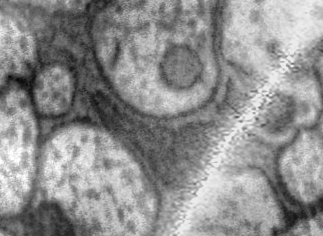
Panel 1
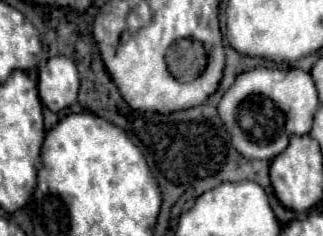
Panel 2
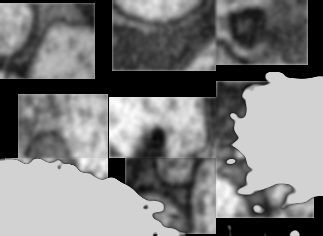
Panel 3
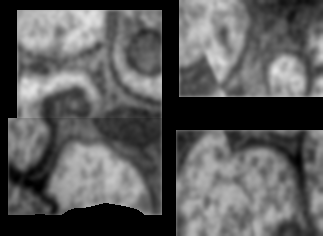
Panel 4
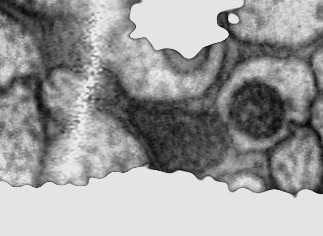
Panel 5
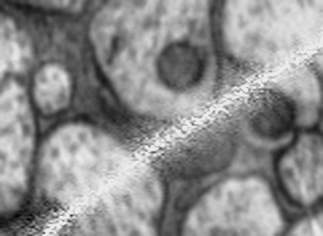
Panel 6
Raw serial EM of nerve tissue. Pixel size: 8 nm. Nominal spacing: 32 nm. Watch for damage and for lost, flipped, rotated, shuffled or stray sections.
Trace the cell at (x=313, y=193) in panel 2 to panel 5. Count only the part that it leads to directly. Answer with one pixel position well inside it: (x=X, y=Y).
(x=296, y=164)

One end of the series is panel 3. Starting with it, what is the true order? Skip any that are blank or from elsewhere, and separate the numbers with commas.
3, 1, 4, 6, 2, 5

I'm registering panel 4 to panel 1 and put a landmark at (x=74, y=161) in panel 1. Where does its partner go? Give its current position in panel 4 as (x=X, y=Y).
(x=264, y=183)

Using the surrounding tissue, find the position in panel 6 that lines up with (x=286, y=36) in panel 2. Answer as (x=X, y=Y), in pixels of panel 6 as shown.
(x=283, y=45)

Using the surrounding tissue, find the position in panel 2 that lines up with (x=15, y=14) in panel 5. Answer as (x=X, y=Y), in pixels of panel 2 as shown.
(x=15, y=4)

